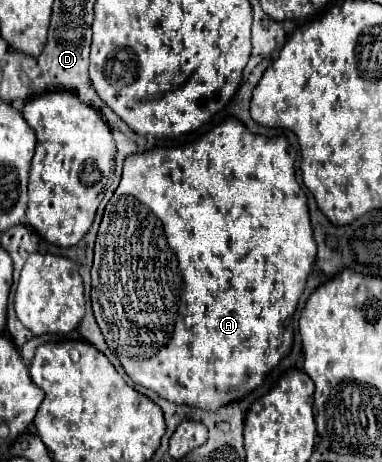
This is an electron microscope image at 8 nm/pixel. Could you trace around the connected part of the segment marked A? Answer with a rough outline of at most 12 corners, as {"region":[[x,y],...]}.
{"region":[[236,118],[124,160],[90,300],[218,410],[294,338],[296,150]]}

